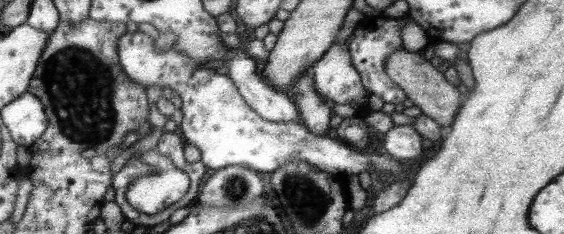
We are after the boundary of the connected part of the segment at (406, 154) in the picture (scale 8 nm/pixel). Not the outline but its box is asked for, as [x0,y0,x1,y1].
[383,125,424,160]

